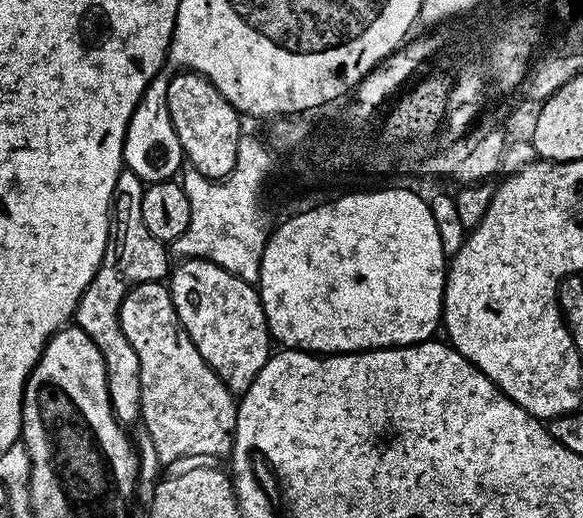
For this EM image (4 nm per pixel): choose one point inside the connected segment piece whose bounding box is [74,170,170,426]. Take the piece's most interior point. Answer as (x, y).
(133, 256)

